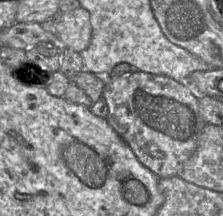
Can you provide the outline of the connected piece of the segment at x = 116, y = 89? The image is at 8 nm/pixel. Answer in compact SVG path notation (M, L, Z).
M139 70L115 79L106 78L102 98L108 107L106 120L127 143L138 160L159 178L177 176L196 150L199 135L206 125L199 113L198 98L183 84L168 76Z

